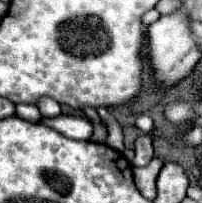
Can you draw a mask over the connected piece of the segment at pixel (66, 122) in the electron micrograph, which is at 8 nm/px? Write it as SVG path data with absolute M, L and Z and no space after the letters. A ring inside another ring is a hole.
M59 115L53 119L43 119L45 125L51 125L59 133L71 137L71 139L89 139L91 137L91 123L87 117L77 115Z

